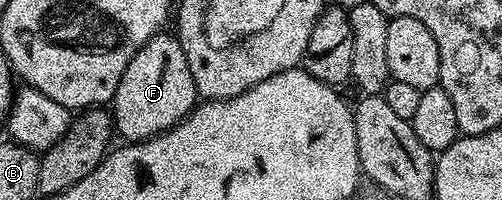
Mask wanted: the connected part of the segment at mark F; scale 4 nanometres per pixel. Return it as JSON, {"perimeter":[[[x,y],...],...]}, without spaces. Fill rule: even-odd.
{"perimeter":[[[162,30],[157,35],[152,36],[147,43],[141,47],[135,54],[135,58],[131,58],[131,62],[127,66],[127,70],[123,70],[123,78],[119,82],[119,90],[115,90],[113,99],[111,101],[111,115],[113,118],[113,127],[118,137],[122,136],[122,141],[136,142],[138,140],[149,140],[152,136],[157,136],[161,132],[167,132],[185,119],[199,103],[199,97],[197,95],[197,87],[195,86],[195,78],[191,78],[191,66],[187,66],[187,54],[183,54],[183,46],[177,41],[176,35],[170,34],[168,31]]]}

